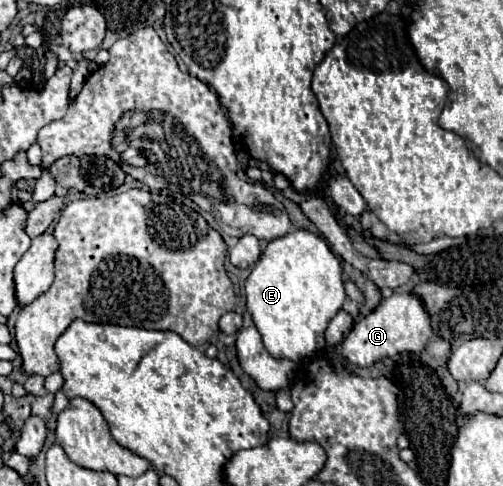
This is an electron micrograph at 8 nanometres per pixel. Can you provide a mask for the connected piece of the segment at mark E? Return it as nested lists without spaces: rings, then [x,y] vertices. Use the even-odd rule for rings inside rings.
[[[293,229],[285,237],[267,243],[267,249],[247,277],[245,295],[247,311],[263,337],[265,349],[273,357],[307,363],[321,353],[325,345],[323,333],[345,301],[341,263],[323,237],[307,229]]]

